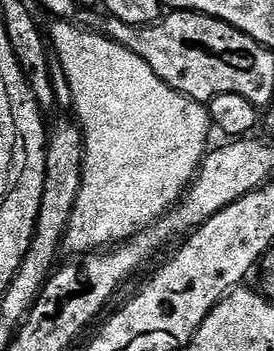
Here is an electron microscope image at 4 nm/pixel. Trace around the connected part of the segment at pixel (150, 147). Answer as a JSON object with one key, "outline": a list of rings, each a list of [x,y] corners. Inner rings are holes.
{"outline":[[[60,25],[56,31],[56,43],[54,49],[61,58],[62,68],[66,71],[66,77],[69,78],[70,93],[72,94],[72,107],[76,111],[75,118],[78,120],[84,133],[84,172],[82,173],[82,185],[78,189],[78,201],[74,201],[74,213],[70,217],[70,225],[68,232],[64,234],[63,246],[68,247],[73,252],[73,256],[79,257],[89,253],[99,252],[101,249],[107,249],[115,244],[123,243],[129,239],[133,239],[137,233],[144,231],[152,223],[156,223],[173,206],[180,202],[180,196],[188,190],[196,173],[200,169],[200,163],[204,160],[206,152],[209,150],[208,134],[213,134],[214,128],[211,119],[208,118],[207,106],[198,103],[194,99],[187,99],[182,93],[178,93],[170,85],[166,85],[166,81],[162,81],[158,77],[158,73],[154,73],[154,69],[150,69],[150,65],[146,65],[146,61],[142,61],[142,57],[138,57],[138,53],[130,53],[130,49],[126,49],[122,45],[118,45],[112,39],[108,39],[105,35],[87,27],[78,27],[75,25]]]}

